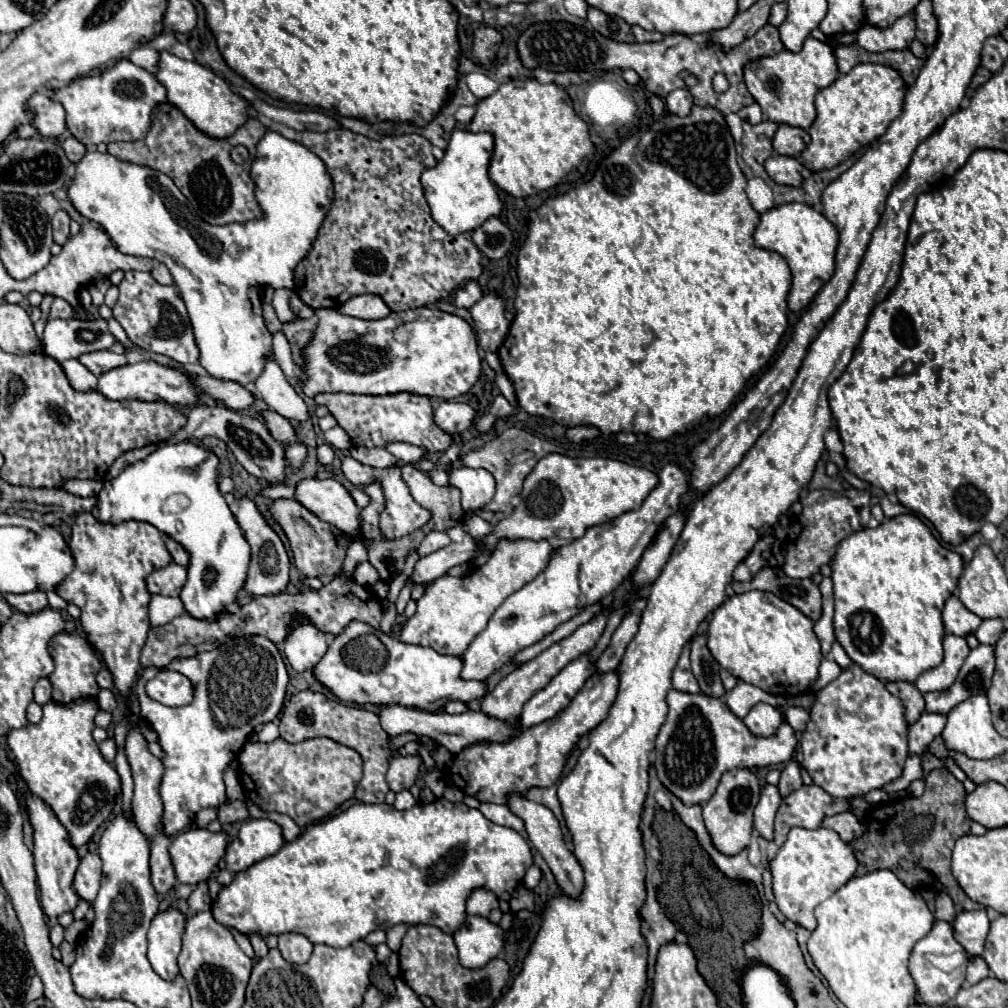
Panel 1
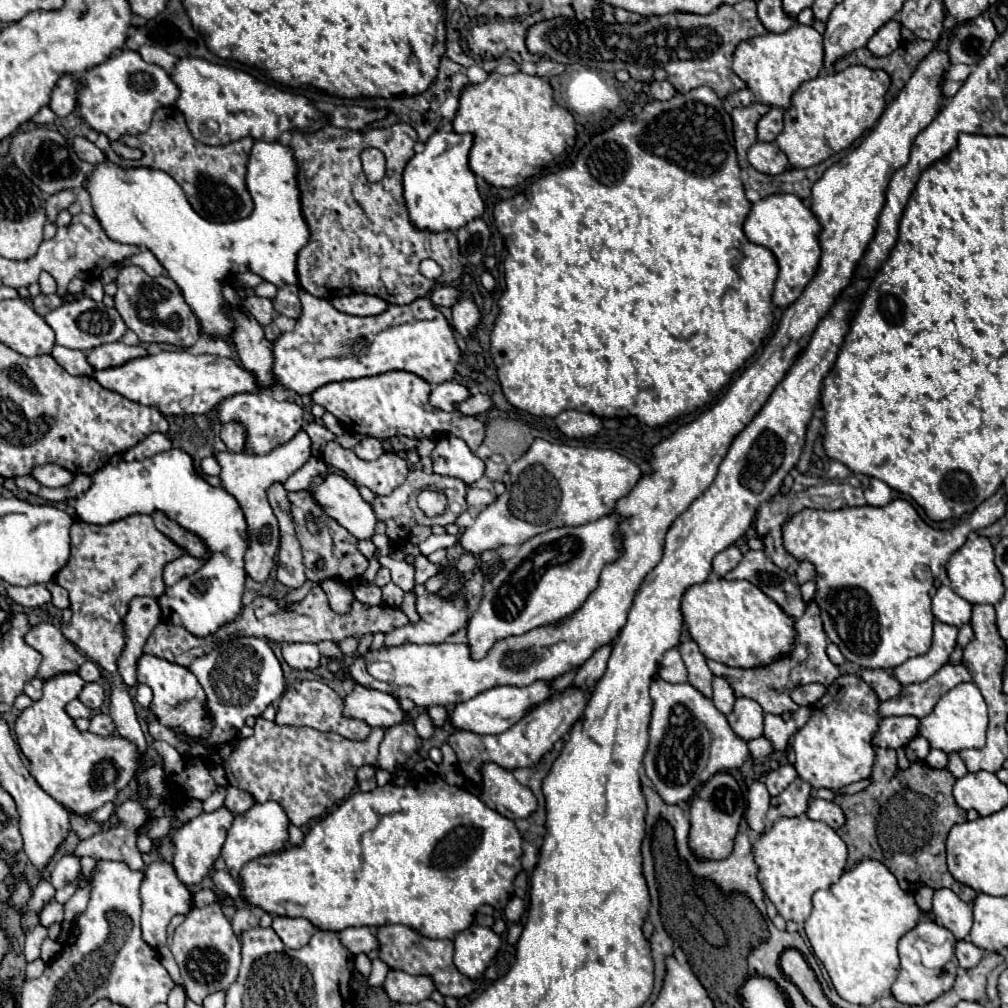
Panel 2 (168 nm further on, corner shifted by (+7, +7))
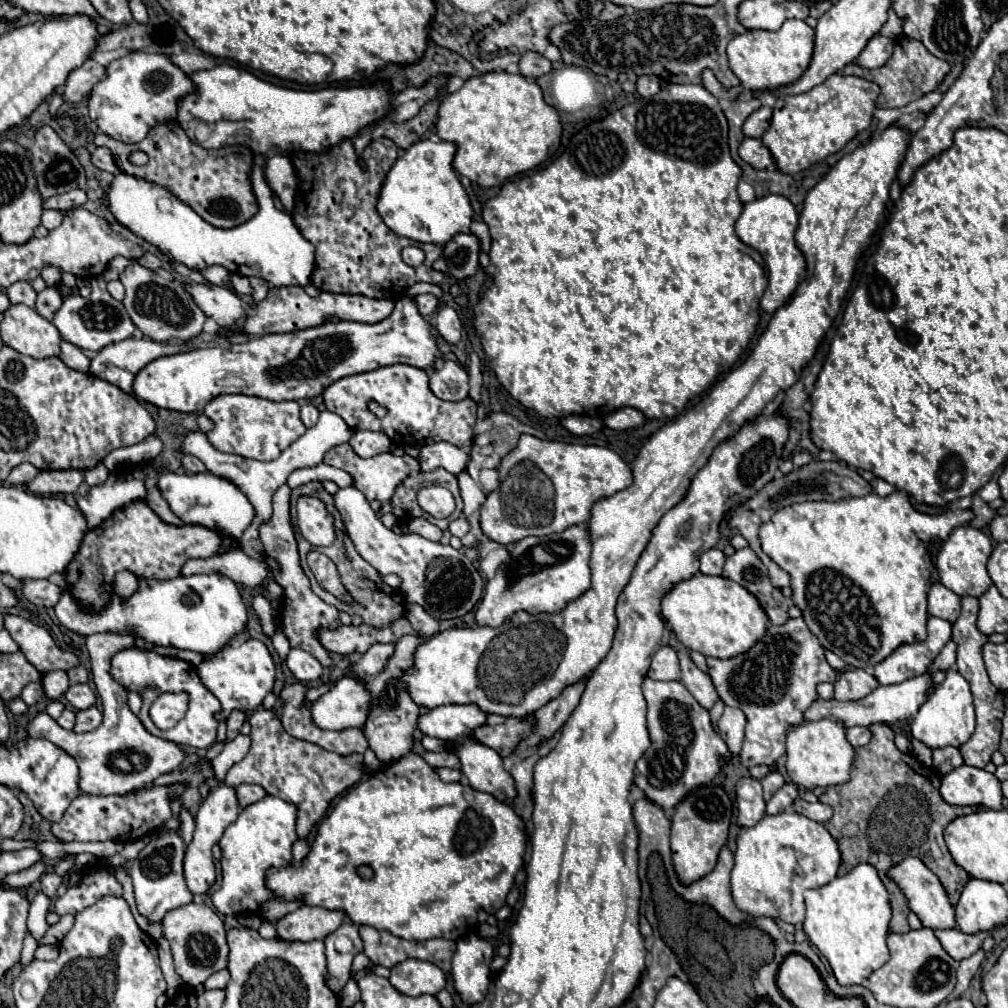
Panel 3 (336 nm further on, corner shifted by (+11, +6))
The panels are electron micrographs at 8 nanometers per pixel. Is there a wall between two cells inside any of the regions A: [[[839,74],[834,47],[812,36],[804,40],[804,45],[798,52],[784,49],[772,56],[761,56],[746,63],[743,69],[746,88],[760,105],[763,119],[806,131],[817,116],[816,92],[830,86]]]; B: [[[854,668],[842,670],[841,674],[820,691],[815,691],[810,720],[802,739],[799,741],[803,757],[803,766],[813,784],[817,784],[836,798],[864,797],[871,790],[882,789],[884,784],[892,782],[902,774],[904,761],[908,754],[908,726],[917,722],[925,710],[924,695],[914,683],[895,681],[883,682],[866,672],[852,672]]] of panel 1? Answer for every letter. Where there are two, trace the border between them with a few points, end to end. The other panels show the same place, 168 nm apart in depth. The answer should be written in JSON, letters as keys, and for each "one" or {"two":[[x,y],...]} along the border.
{"A":"one","B":{"two":[[885,682],[885,687],[901,704],[904,719],[909,724]]}}

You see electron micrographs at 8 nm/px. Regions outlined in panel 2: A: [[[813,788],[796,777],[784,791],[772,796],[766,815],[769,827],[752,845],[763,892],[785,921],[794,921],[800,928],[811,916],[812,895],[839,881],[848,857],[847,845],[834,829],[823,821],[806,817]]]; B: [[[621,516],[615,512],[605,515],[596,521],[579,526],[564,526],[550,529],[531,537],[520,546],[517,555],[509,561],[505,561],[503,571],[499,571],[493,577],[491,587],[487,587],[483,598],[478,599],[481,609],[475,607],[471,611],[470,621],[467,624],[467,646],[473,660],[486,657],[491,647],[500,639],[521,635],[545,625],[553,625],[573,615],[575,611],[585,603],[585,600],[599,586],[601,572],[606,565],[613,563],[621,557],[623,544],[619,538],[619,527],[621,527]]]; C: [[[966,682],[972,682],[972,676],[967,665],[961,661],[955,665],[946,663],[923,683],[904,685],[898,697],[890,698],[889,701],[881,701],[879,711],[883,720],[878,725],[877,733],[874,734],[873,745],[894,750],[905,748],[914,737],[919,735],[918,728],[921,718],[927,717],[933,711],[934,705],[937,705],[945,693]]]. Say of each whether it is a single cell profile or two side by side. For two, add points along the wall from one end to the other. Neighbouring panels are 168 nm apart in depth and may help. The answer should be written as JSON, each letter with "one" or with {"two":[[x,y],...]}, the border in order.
{"A":{"two":[[805,815],[781,817],[769,825]]},"B":"one","C":{"two":[[883,718],[889,715],[914,715],[920,719]]}}

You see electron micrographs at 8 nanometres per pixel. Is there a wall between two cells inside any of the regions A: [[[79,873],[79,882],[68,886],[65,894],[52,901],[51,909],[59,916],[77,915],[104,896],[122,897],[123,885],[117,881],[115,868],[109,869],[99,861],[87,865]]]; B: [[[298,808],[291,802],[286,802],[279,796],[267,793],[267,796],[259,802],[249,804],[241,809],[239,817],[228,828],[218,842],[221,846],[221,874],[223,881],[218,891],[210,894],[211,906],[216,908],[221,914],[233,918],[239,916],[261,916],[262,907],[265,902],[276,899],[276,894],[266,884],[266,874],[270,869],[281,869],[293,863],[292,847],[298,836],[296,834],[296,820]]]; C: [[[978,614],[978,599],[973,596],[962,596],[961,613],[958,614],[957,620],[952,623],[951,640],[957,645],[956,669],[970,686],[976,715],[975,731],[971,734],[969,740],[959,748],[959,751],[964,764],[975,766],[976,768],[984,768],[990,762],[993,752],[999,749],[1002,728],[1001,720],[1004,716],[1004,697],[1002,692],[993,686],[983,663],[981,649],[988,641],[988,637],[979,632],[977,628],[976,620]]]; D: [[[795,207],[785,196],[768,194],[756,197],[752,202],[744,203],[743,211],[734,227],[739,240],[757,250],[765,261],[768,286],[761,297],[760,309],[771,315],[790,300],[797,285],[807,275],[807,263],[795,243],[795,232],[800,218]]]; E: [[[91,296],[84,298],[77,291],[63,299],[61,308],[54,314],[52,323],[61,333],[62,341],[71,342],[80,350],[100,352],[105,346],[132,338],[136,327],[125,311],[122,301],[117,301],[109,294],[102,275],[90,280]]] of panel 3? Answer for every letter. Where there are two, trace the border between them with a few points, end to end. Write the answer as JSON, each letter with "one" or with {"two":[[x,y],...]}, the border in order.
{"A":"one","B":"one","C":"one","D":"one","E":"one"}

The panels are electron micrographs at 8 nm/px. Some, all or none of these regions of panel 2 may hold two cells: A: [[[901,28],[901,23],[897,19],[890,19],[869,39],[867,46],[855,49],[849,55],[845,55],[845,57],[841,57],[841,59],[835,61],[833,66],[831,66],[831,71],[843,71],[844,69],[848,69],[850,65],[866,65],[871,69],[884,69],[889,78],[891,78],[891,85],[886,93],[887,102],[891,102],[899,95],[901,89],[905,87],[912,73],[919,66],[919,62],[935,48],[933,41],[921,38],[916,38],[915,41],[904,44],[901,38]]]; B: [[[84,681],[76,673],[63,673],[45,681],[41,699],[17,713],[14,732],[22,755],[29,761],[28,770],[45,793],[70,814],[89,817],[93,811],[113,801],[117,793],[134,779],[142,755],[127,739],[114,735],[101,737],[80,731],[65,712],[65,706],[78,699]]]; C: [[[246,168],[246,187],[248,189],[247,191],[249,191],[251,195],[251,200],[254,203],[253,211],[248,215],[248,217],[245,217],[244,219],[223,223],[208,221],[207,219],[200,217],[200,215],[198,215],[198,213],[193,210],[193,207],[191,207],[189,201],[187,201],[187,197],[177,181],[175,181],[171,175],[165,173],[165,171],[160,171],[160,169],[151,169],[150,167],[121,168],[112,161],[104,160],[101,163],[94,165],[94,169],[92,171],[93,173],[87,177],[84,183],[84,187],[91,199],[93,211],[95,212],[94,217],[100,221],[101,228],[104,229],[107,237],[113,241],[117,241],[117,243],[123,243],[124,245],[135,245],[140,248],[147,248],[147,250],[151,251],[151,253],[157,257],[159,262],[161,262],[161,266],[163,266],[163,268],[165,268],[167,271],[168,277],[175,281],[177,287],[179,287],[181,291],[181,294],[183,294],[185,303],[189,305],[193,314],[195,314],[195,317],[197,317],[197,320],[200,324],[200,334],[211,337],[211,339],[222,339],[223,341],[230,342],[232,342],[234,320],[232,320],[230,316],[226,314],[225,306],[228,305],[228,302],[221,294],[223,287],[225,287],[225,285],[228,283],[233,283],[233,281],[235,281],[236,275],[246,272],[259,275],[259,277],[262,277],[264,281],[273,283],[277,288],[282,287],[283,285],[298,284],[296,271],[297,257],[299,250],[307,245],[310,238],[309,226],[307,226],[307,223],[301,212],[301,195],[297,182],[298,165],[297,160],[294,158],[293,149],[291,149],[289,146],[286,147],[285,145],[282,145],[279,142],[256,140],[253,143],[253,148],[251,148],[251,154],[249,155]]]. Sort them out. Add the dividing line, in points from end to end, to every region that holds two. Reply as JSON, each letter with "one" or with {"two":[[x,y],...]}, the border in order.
{"A":{"two":[[903,43],[884,56],[874,55],[866,48],[867,46]]},"B":"one","C":"one"}

